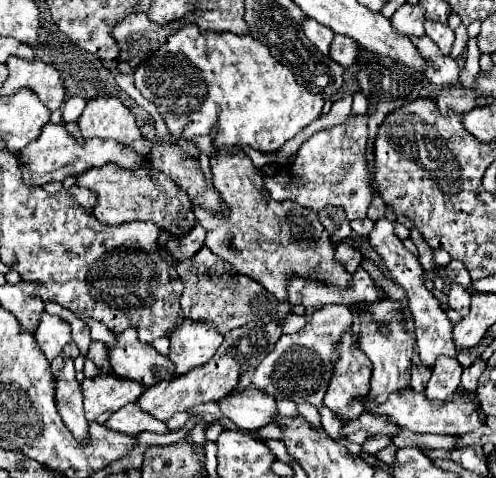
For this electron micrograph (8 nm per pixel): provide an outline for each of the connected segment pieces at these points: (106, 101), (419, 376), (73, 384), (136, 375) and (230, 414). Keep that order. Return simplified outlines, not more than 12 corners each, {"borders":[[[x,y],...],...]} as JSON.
{"borders":[[[113,96],[87,102],[77,120],[83,138],[129,144],[141,130]],[[418,354],[412,357],[410,387],[421,392],[432,369],[421,364]],[[71,358],[55,376],[57,410],[77,440],[87,442],[83,394]],[[127,328],[107,348],[115,374],[153,386],[151,366],[175,370],[167,356]],[[255,386],[217,400],[239,428],[271,422],[275,400]]]}

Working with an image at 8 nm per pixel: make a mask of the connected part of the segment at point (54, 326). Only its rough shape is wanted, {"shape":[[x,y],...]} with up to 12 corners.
{"shape":[[43,312],[35,340],[51,362],[71,342],[71,326]]}

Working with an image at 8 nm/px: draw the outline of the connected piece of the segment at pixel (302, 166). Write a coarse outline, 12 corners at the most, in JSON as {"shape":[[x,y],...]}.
{"shape":[[367,114],[305,140],[265,176],[275,200],[365,218]]}

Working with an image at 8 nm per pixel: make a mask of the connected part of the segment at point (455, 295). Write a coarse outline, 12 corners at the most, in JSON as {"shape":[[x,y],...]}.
{"shape":[[451,284],[449,308],[467,316],[471,296],[459,284]]}

